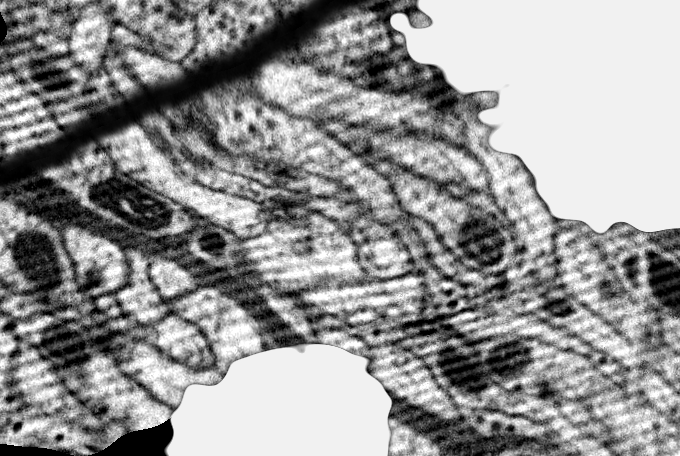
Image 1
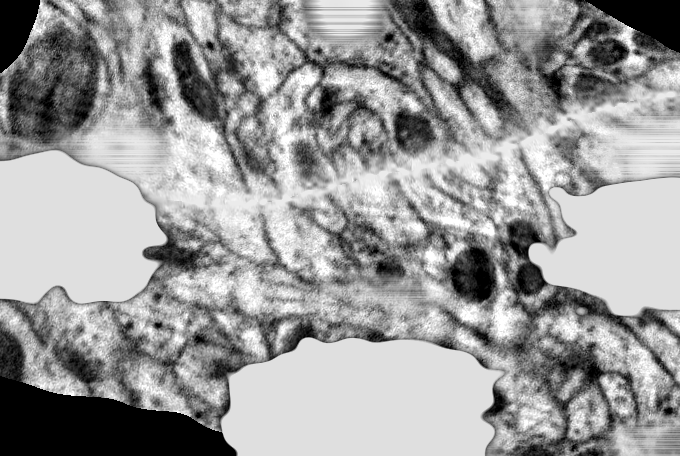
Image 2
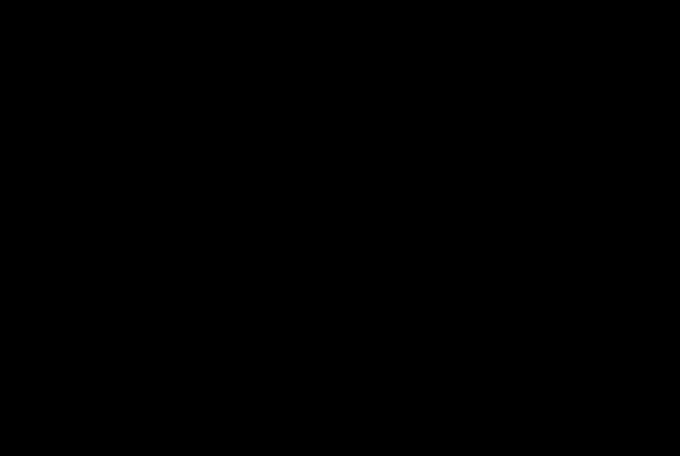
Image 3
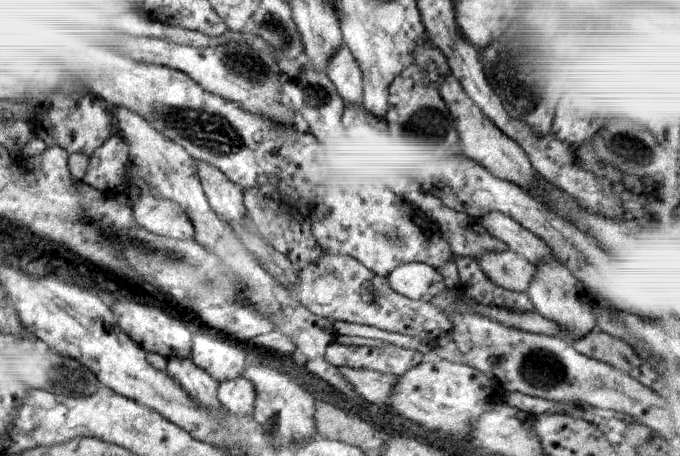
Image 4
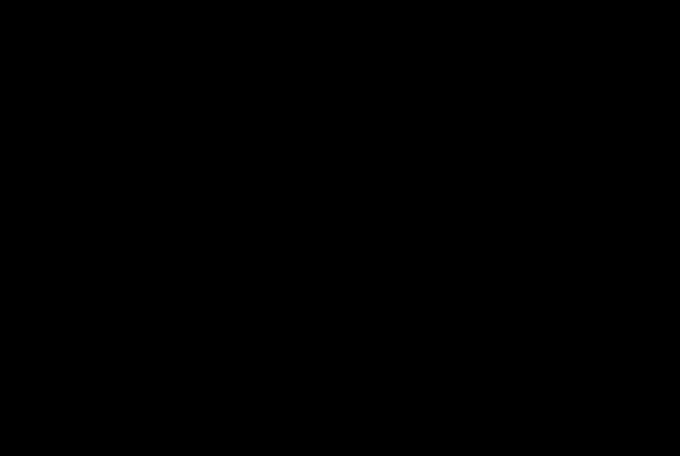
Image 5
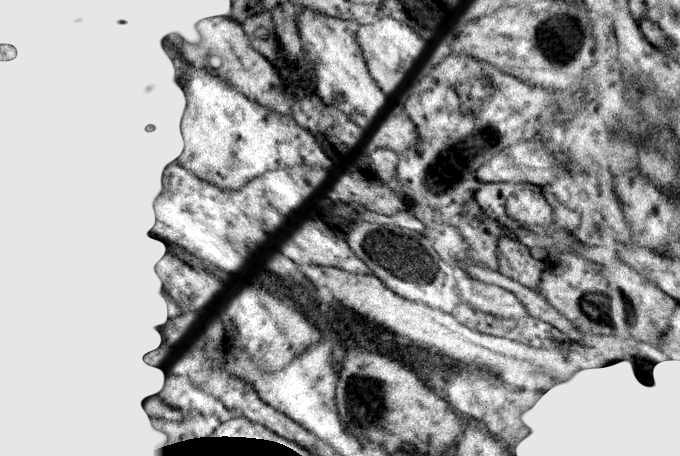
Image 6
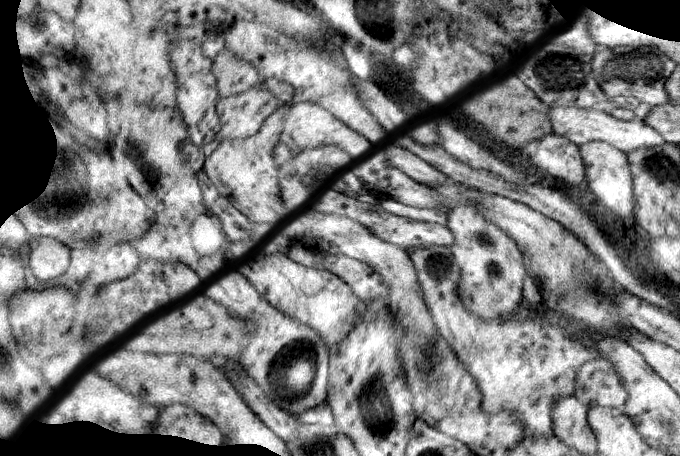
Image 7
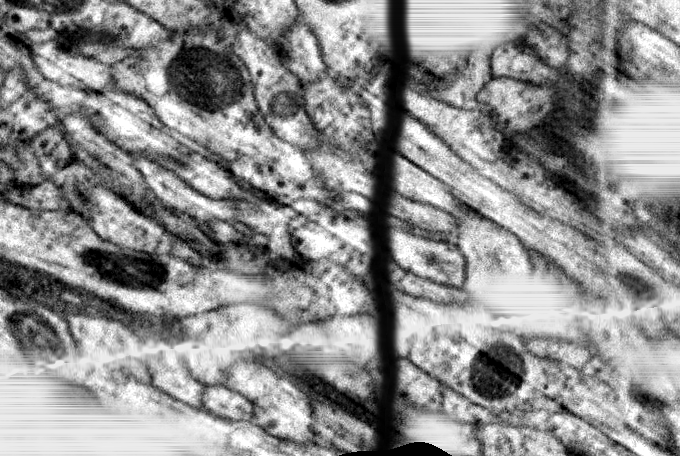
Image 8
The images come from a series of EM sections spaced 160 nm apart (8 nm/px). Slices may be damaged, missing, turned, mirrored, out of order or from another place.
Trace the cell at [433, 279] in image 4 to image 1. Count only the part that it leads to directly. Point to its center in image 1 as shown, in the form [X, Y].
[382, 254]

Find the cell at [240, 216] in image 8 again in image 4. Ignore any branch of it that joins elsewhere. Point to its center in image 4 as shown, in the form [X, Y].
[225, 199]

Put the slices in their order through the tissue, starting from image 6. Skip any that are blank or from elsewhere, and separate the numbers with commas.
6, 7, 2, 1, 8, 4

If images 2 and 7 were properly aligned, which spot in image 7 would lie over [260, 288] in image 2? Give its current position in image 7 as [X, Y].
[248, 327]

